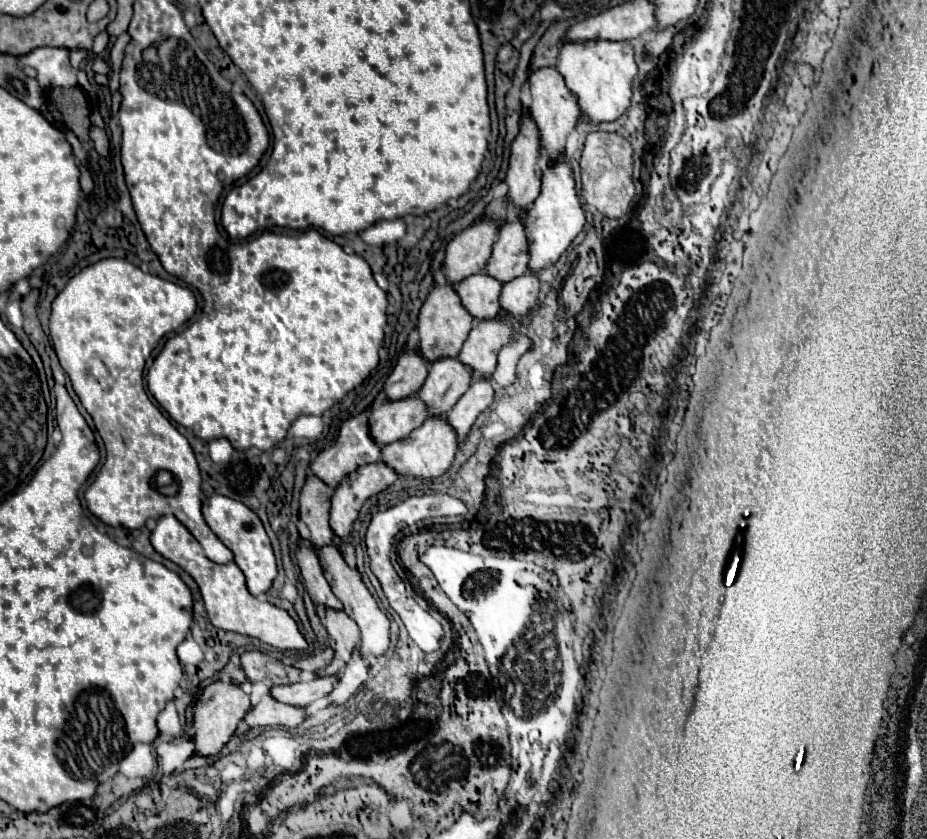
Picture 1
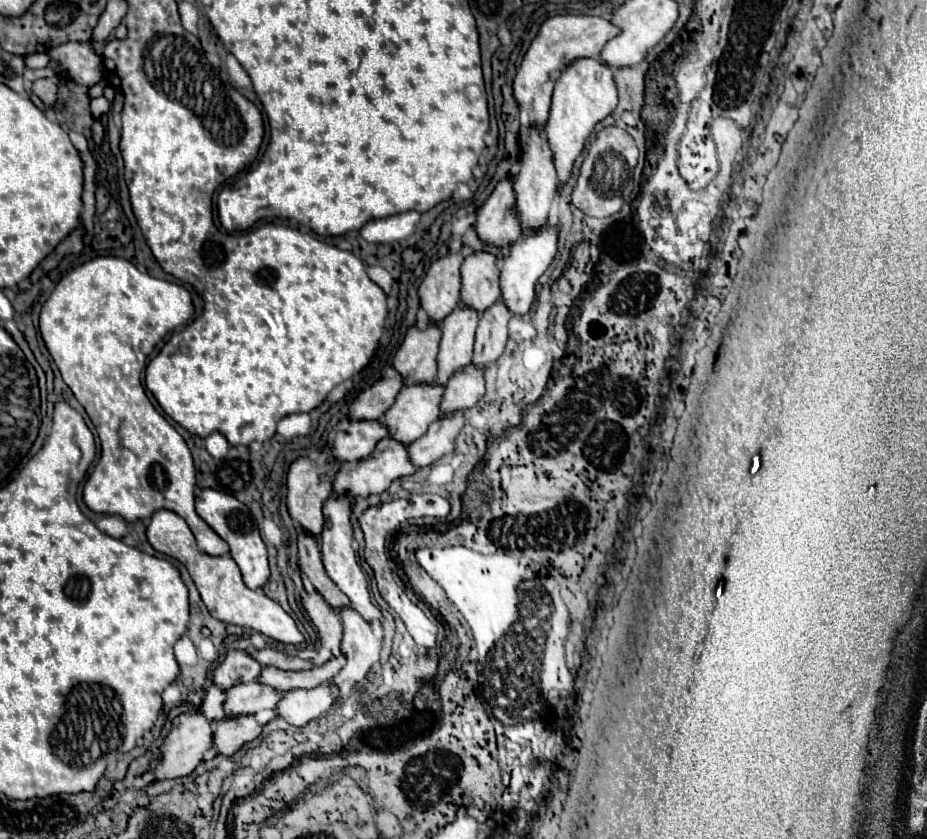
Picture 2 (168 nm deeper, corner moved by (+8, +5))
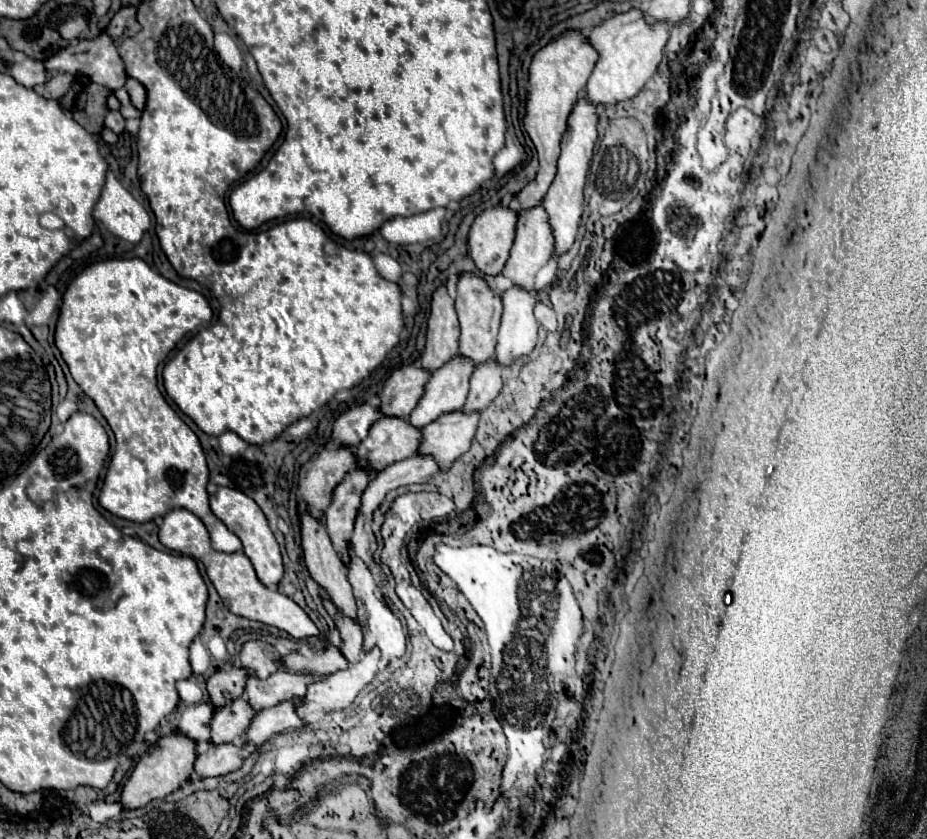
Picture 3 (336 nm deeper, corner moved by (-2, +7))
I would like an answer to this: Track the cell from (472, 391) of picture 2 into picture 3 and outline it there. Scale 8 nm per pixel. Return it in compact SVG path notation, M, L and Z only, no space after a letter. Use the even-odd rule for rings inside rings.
M443 413L437 417L427 429L423 429L423 441L419 451L435 455L441 469L449 469L449 465L469 451L471 439L477 431L479 413Z

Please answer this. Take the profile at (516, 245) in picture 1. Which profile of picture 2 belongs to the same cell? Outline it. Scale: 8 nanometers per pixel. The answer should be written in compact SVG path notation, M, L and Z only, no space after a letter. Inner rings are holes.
M491 253L467 255L461 263L461 305L485 313L501 295L497 279L497 259Z

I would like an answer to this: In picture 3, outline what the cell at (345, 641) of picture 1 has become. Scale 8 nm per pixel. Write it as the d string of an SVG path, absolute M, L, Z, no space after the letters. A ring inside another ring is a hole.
M279 669L271 673L267 679L259 679L251 675L247 679L243 697L251 703L255 711L261 711L265 707L277 705L279 701L285 701L291 697L303 697L311 683L323 681L323 679L325 677L307 677L303 673L287 673L287 669Z

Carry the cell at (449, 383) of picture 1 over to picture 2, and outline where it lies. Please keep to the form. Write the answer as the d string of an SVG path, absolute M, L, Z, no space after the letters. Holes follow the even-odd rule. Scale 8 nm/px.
M403 387L395 399L395 403L383 413L381 423L387 427L389 437L395 439L397 443L409 445L413 441L417 441L419 437L425 435L425 431L429 429L429 425L433 421L437 421L437 399L441 399L441 391L445 387Z

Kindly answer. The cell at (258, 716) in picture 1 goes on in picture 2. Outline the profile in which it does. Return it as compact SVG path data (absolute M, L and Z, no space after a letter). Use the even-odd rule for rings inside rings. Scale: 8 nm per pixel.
M241 715L241 719L221 719L215 725L213 745L219 755L235 755L245 743L253 741L261 733L261 725L253 719L253 715Z

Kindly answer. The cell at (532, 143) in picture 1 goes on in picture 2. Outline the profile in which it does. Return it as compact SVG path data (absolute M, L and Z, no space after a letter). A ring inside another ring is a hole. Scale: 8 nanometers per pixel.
M505 177L475 217L477 237L487 247L511 247L521 237L521 227L513 219L513 187L509 187L509 177Z

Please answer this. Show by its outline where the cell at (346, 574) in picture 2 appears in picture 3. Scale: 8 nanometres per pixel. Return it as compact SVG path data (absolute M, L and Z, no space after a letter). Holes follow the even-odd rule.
M351 549L351 569L347 569L347 579L353 587L353 595L355 595L355 603L357 603L357 619L363 627L363 637L365 637L365 651L369 651L371 647L379 647L381 653L385 655L385 659L395 659L401 657L405 653L405 631L401 627L399 617L385 605L383 597L379 597L379 593L375 593L375 589L379 589L375 585L375 577L371 577L371 571L367 569L367 565L363 565L363 561L359 561L359 557L355 557L353 549Z

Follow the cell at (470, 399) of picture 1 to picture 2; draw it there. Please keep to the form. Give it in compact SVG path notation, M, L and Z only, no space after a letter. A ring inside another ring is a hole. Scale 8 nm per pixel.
M463 417L461 419L449 419L449 423L441 423L437 419L429 431L417 439L417 443L411 443L407 447L407 455L413 463L415 469L433 465L439 457L453 453L455 451L455 437L463 427Z

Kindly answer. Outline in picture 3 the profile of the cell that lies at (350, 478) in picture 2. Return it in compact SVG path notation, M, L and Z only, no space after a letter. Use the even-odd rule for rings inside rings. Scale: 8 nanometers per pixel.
M347 473L343 481L335 487L335 497L325 513L325 525L335 549L341 553L343 563L349 561L347 557L347 541L351 539L353 525L359 513L363 489L367 489L367 481L371 481L375 473Z

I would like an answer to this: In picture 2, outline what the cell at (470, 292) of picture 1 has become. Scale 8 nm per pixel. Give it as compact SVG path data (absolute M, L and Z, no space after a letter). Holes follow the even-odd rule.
M461 305L441 323L437 385L445 385L457 371L463 371L471 363L477 323L477 315L473 315L473 311L461 311Z

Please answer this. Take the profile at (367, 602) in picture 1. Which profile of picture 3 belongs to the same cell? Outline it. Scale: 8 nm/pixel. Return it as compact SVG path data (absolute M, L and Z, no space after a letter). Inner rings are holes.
M371 649L365 653L363 659L349 665L347 669L337 671L331 677L309 685L299 715L307 717L311 711L317 709L333 711L333 709L349 707L353 699L359 695L359 691L375 679L379 671L379 659L381 659L379 649Z

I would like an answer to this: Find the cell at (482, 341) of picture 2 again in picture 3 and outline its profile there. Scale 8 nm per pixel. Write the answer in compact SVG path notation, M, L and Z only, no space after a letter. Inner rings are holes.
M491 357L491 361L487 361L487 365L479 365L479 369L475 369L473 377L471 377L471 391L467 395L465 401L465 411L483 411L483 407L487 407L497 393L501 391L501 373L503 369L499 369L499 365L495 365L495 357Z

